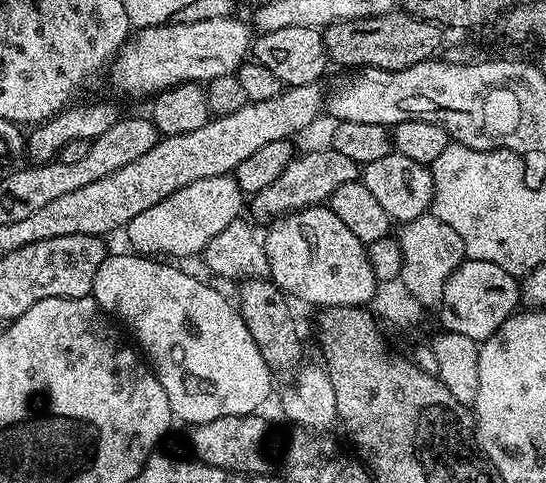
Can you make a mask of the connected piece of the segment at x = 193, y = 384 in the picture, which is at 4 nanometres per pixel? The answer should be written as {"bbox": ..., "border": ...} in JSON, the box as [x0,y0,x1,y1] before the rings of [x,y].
{"bbox":[92,253,272,424],"border":[[[111,253],[96,268],[92,297],[107,315],[118,317],[128,329],[134,330],[133,341],[148,359],[164,392],[168,392],[171,415],[177,421],[179,418],[185,424],[193,424],[216,420],[219,416],[244,416],[261,411],[270,394],[272,371],[264,356],[260,356],[260,348],[256,348],[256,340],[252,340],[252,332],[248,332],[248,324],[244,324],[237,305],[220,296],[209,281],[201,282],[196,275],[181,270],[178,267],[181,265],[154,256],[125,253]]]}

